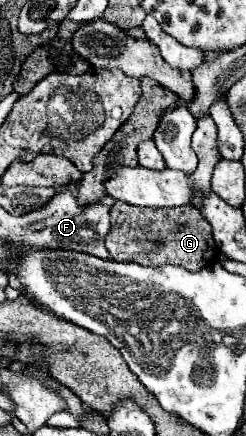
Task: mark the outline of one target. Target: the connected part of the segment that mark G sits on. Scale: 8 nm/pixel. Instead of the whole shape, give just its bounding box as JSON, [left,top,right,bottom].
[106,202,218,272]

